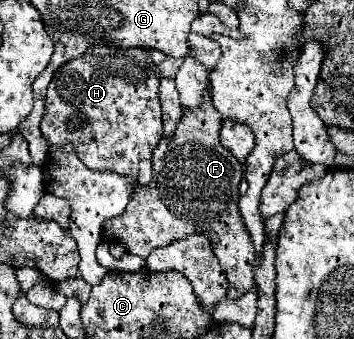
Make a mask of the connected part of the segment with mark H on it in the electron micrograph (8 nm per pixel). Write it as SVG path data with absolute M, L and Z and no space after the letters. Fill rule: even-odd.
M92 46L80 58L66 62L54 72L46 96L46 114L42 118L42 134L52 148L72 144L78 158L90 170L112 170L132 174L140 184L152 178L152 150L162 138L162 110L158 100L158 68L150 60L146 48L112 48Z

